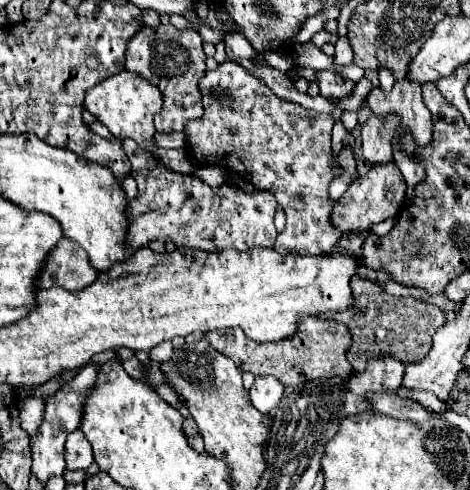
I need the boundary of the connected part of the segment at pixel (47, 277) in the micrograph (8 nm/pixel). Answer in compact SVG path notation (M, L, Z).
M64 237L48 253L42 265L42 271L38 275L36 289L50 289L58 285L70 293L76 293L86 289L90 283L94 283L96 277L98 277L98 271L88 261L88 255L84 253L84 249L80 249L80 245Z

